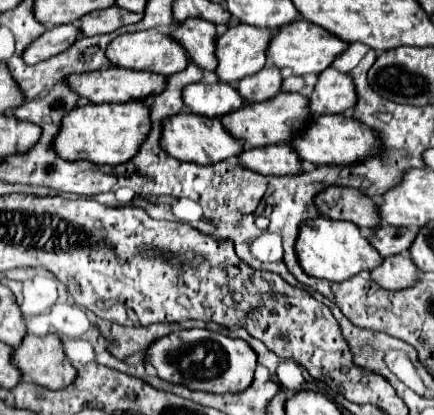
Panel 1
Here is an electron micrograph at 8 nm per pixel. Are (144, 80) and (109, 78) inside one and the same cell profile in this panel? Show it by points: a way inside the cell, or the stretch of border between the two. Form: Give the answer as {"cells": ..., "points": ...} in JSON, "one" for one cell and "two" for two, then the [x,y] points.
{"cells":"one","points":[[125,84]]}

